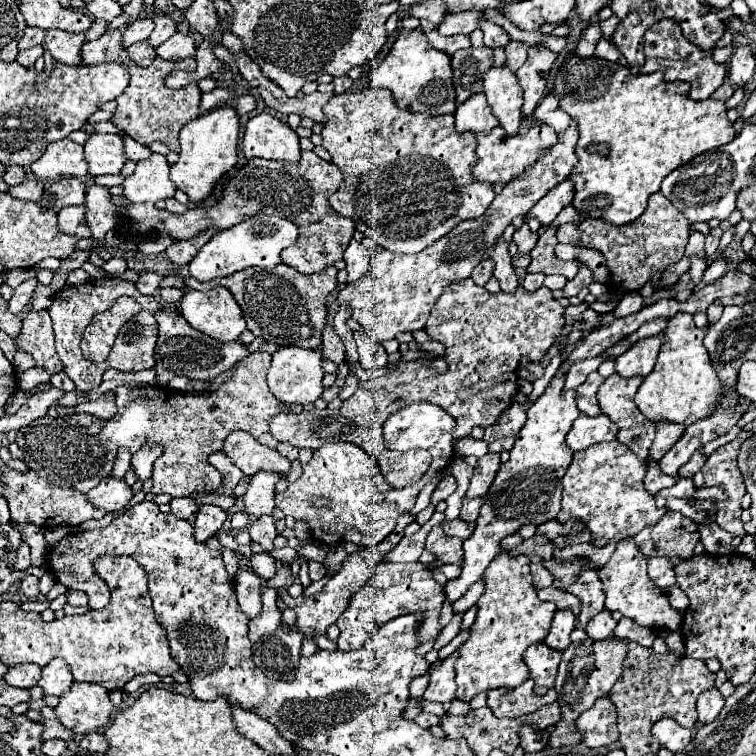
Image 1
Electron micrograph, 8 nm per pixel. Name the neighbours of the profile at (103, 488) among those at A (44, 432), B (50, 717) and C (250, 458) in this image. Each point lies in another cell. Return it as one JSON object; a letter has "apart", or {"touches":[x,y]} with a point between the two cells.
{"A":{"touches":[97,483]},"B":"apart","C":"apart"}

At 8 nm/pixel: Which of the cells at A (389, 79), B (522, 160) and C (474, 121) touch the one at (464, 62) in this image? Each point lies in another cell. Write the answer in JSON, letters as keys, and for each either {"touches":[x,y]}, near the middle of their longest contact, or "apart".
{"A":{"touches":[452,80]},"B":"apart","C":{"touches":[469,97]}}

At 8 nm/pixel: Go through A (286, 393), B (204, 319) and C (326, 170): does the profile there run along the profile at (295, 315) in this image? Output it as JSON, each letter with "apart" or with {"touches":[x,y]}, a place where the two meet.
{"A":{"touches":[300,347]},"B":{"touches":[237,303]},"C":{"touches":[302,272]}}

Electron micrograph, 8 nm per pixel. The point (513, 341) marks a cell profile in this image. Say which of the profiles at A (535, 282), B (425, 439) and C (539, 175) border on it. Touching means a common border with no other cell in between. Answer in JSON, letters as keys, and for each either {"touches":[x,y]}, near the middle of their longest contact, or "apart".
{"A":{"touches":[530,291]},"B":{"touches":[432,403]},"C":{"touches":[441,295]}}

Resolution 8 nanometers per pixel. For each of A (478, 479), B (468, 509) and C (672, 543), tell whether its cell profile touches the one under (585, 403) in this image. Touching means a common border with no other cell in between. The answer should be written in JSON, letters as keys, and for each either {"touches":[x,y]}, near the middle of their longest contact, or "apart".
{"A":"apart","B":"apart","C":"apart"}

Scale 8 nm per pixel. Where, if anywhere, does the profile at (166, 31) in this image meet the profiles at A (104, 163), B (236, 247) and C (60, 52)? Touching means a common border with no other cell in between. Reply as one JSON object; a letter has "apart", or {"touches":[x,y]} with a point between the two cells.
{"A":"apart","B":"apart","C":"apart"}

